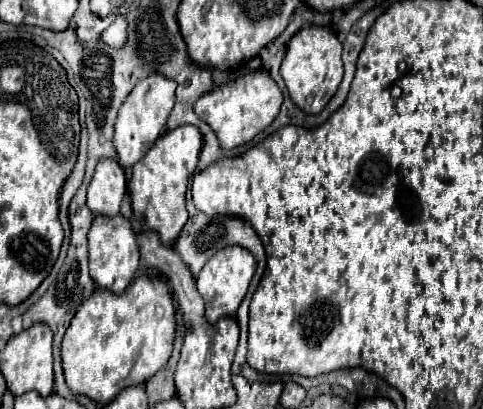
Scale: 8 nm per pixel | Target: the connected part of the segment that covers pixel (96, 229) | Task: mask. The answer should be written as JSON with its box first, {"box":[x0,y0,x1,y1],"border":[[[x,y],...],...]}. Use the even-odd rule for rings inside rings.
{"box":[88,216,140,294],"border":[[[96,216],[94,224],[88,232],[88,250],[90,250],[90,276],[96,282],[98,288],[110,290],[114,294],[120,294],[126,290],[126,286],[132,282],[138,262],[140,262],[140,252],[136,244],[136,234],[132,232],[132,224],[128,220],[126,228],[126,218],[124,216]]]}

